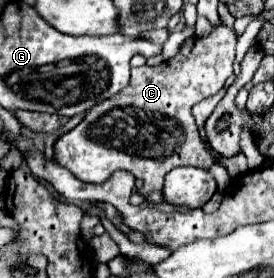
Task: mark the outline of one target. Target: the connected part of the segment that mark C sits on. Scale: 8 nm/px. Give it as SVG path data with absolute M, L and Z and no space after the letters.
M219 26L205 38L187 40L175 58L155 68L131 68L131 82L123 92L93 106L79 126L55 142L55 162L91 184L103 184L115 170L127 170L141 180L141 196L163 190L163 176L177 166L209 168L213 158L199 138L191 108L225 86L233 74L235 42L235 32Z

